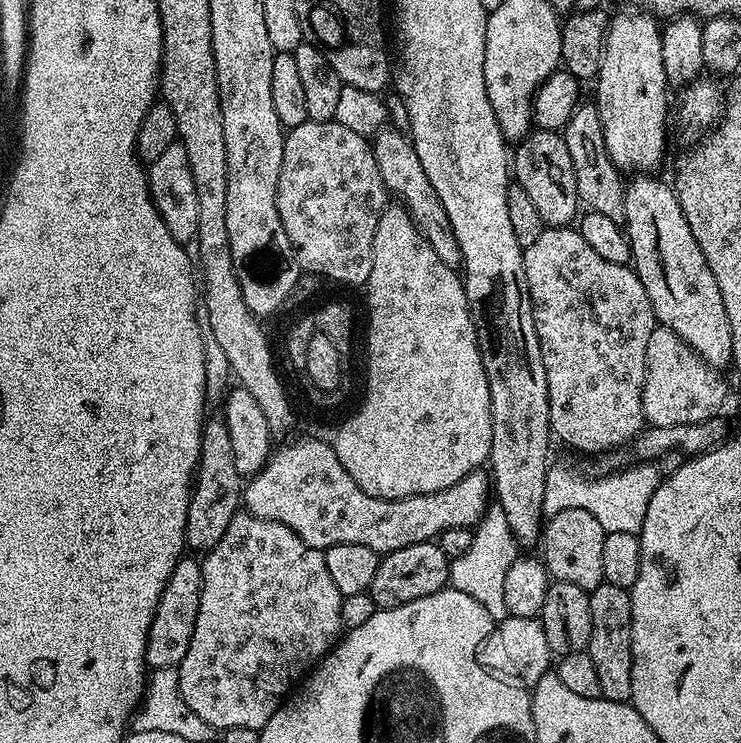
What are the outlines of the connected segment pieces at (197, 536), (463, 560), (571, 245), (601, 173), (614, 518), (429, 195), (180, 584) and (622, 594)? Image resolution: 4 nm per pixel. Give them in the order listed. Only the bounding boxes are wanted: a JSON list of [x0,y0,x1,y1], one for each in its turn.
[[185,418,242,554],[448,506,518,622],[524,227,658,452],[562,103,626,225],[544,462,661,534],[370,126,462,269],[145,554,204,669],[586,583,632,704]]

